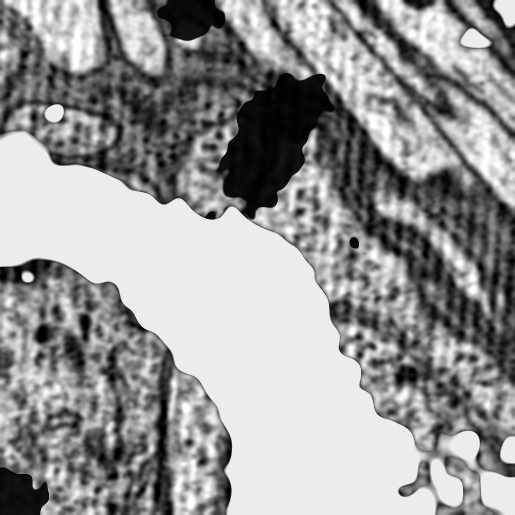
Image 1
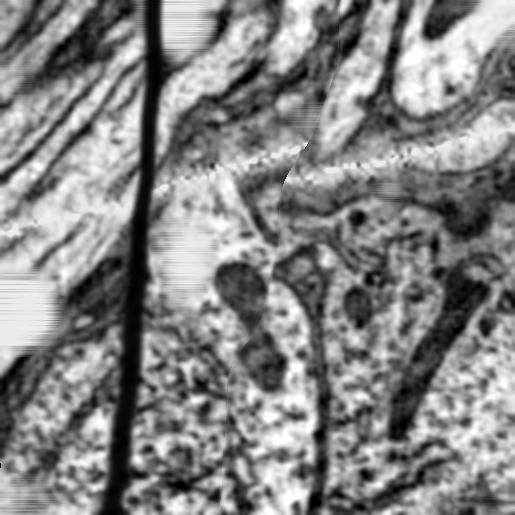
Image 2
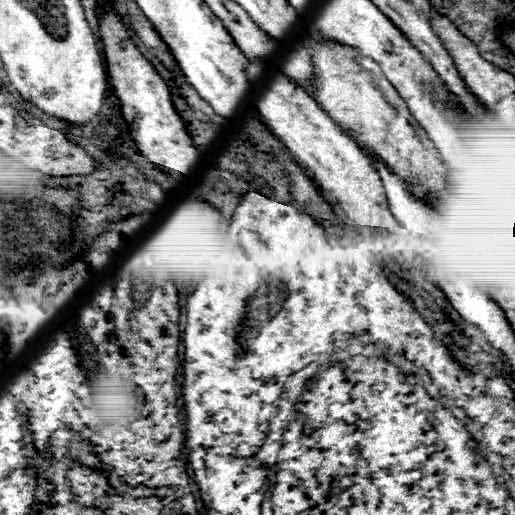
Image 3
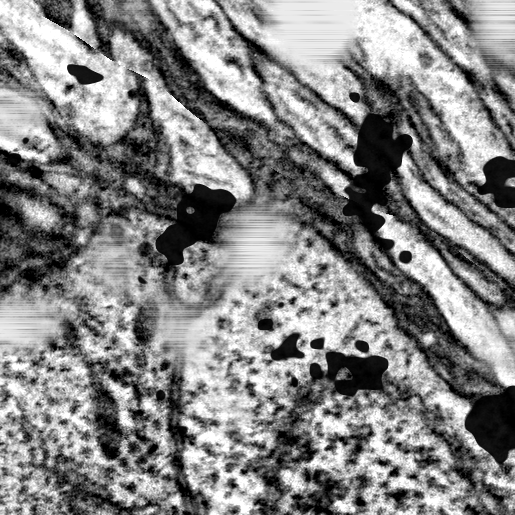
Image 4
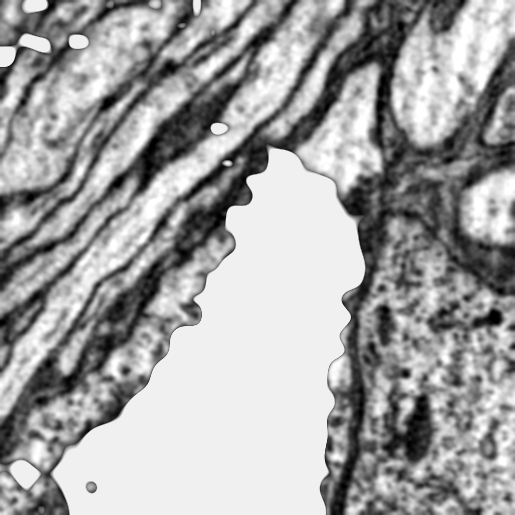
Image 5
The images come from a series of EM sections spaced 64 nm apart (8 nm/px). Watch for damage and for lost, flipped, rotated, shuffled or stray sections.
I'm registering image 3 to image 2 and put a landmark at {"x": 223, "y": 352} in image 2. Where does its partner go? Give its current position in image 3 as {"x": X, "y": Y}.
{"x": 287, "y": 364}

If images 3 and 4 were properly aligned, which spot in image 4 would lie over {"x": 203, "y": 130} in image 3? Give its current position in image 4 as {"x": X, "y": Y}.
{"x": 195, "y": 106}

